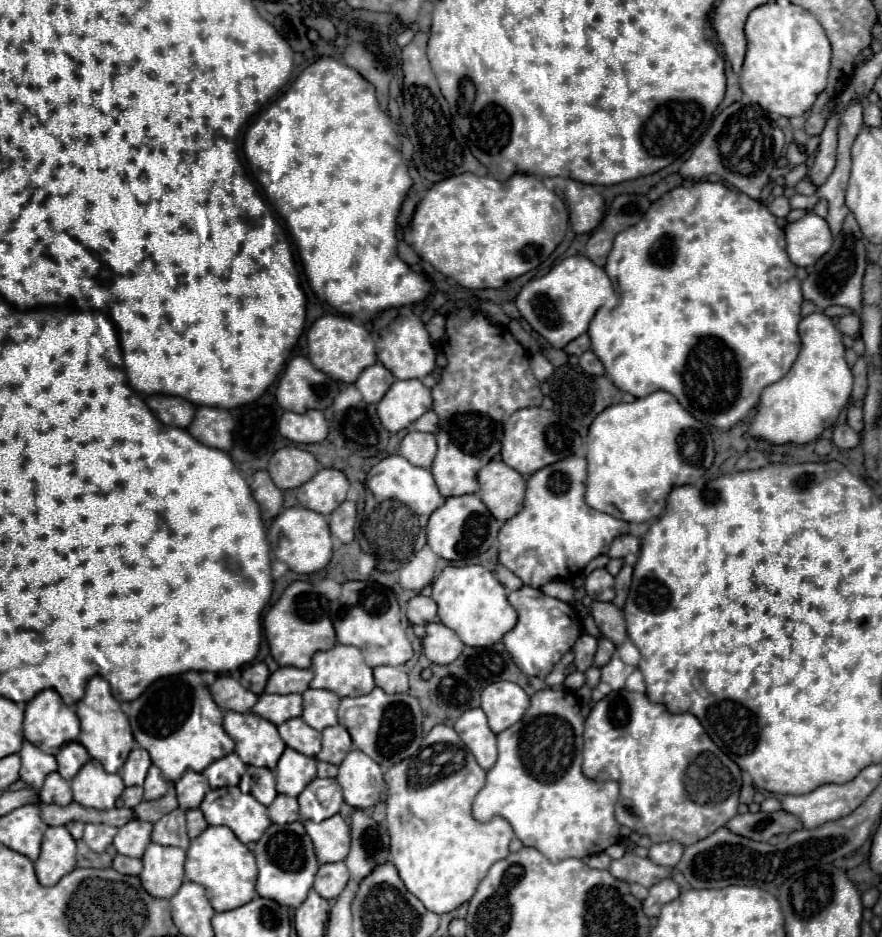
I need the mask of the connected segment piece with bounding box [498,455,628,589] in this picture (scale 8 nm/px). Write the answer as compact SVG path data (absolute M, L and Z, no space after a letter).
M578 455L552 463L552 467L544 467L530 477L522 511L516 513L512 519L508 519L498 533L500 541L498 561L514 575L518 575L524 581L524 585L538 589L552 579L572 581L594 557L608 553L608 547L614 537L628 533L626 521L588 507L584 501L584 493L586 493L586 459Z

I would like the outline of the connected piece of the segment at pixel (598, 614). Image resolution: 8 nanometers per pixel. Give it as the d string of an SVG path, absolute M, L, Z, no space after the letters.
M594 601L590 611L592 611L592 617L594 617L600 633L606 639L610 639L616 647L620 647L628 637L622 611L618 607L614 607L612 603L602 603L602 601Z

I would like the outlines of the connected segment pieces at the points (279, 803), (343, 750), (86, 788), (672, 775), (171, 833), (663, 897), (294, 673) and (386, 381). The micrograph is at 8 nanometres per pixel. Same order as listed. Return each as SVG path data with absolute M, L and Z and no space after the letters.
M278 795L278 797L272 801L272 805L268 807L268 815L270 815L270 821L272 821L272 823L278 823L278 825L292 823L292 821L300 819L296 797Z
M342 725L326 727L322 731L322 749L316 755L316 759L332 763L332 765L340 765L344 761L344 757L348 755L348 751L352 751L352 749L354 749L352 739Z
M90 759L72 779L74 801L84 807L112 809L122 791L122 777L118 773L104 771L102 763L94 759Z
M626 689L612 691L592 707L584 729L582 771L590 779L620 783L616 821L640 835L648 835L652 843L678 841L692 845L712 835L712 831L724 827L736 815L742 787L740 767L708 737L692 713L670 713L664 705L648 701L644 693Z
M174 809L166 813L152 831L152 841L158 845L172 845L188 849L188 833L186 833L186 817L182 809Z
M662 879L660 883L650 887L650 893L644 901L644 913L648 917L658 917L660 915L660 907L672 899L676 899L676 895L680 895L680 887L674 883L674 879Z
M280 667L274 671L266 683L264 693L304 693L312 681L314 673L310 669Z
M374 363L372 367L362 371L354 385L358 387L366 403L378 403L394 381L396 377L382 363Z

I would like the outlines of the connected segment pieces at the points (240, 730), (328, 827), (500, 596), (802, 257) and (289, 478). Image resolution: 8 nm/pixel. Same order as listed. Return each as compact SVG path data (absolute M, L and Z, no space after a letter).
M226 711L224 729L236 743L236 753L246 765L276 769L286 745L278 735L274 723L268 723L256 713Z
M334 815L320 823L304 821L304 827L314 843L320 863L346 859L350 849L350 827L340 815Z
M448 565L432 583L432 595L438 605L440 621L454 629L464 645L470 647L488 647L498 643L504 633L516 625L516 611L506 599L504 585L496 579L492 571L482 565Z
M806 213L802 219L786 225L788 257L798 267L814 265L832 245L832 233L826 219Z
M300 447L278 449L268 463L268 473L280 489L296 489L320 469L320 463L310 451Z

